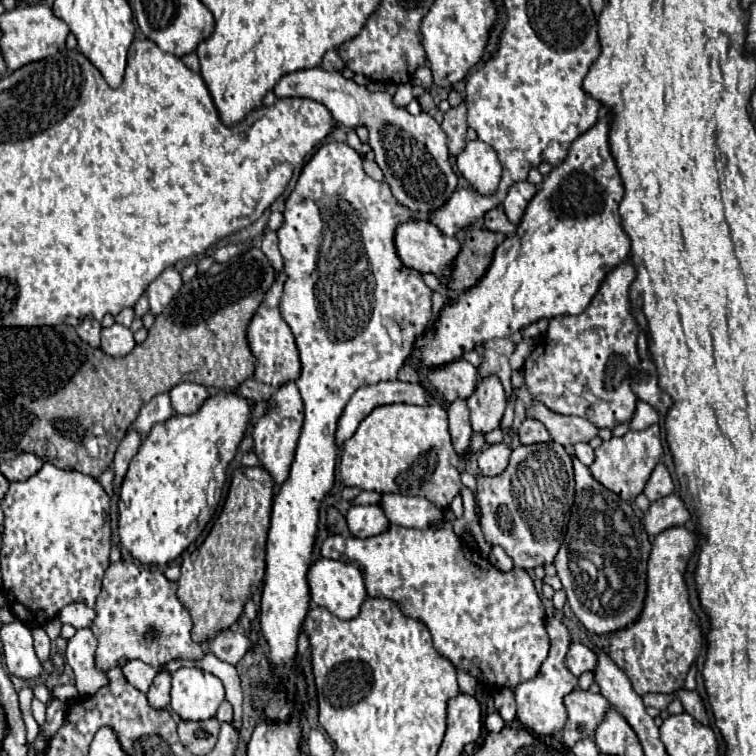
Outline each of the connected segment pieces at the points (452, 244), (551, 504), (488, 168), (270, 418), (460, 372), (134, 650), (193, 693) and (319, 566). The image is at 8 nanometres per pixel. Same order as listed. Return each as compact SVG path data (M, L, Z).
M411 220L411 222L399 224L395 230L393 242L395 242L397 256L405 266L419 272L431 272L439 278L445 278L449 274L449 264L461 248L455 236L443 236L443 232L439 232L439 228L435 228L435 224L431 224L429 220Z
M543 442L543 444L531 444L531 446L517 446L511 452L509 466L503 474L487 478L477 478L477 502L481 506L481 530L485 534L485 540L491 544L499 544L505 548L505 552L511 556L513 564L525 570L531 570L535 566L545 566L553 562L561 540L561 528L569 522L571 506L575 496L575 478L573 478L573 460L565 452L565 448L557 442Z
M479 138L467 142L465 150L457 154L457 168L481 194L495 192L501 178L497 152Z
M289 382L281 386L277 394L271 396L271 400L267 402L265 416L261 416L255 422L253 432L251 432L253 442L255 442L253 450L259 458L259 464L267 470L267 474L273 478L275 484L285 482L289 476L289 468L295 458L295 448L297 448L299 434L301 434L301 426L303 426L303 400L299 396L295 382Z
M455 360L447 366L433 368L427 372L431 386L435 386L447 402L467 400L471 392L475 392L475 384L479 382L479 372L467 360Z
M119 560L107 568L91 624L91 632L99 640L95 656L99 670L107 672L133 658L149 666L161 666L175 658L195 660L203 656L203 648L191 640L193 622L185 606L177 600L175 590L177 584L161 570L151 570L131 560Z
M179 668L171 680L171 710L181 720L209 720L225 700L223 684L217 676L199 668Z
M321 558L311 566L309 588L311 588L311 600L317 606L327 608L331 614L335 614L341 620L353 620L355 616L359 616L363 600L367 598L365 580L363 580L363 574L359 572L359 568L355 568L353 564L329 560L329 558Z

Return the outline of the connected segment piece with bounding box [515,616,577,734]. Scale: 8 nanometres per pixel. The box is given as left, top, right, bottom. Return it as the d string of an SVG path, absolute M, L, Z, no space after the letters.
M548 618L546 620L546 630L550 639L550 650L547 660L543 662L539 674L531 680L521 682L515 688L515 696L517 696L517 718L521 724L529 726L533 732L537 734L555 734L563 728L565 724L565 706L563 706L563 696L567 696L569 692L575 690L577 686L577 678L569 672L569 668L565 666L565 652L571 644L571 636L568 628L561 624L559 618Z

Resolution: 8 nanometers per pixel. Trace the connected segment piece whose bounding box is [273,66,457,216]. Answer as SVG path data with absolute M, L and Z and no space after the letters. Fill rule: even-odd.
M319 66L285 74L273 92L277 98L301 96L321 102L343 126L367 126L369 146L375 152L375 162L383 170L385 182L389 184L395 200L409 208L413 216L429 216L455 192L457 174L451 164L447 136L429 114L421 112L419 116L413 116L403 108L395 108L387 92L369 92L365 86L343 78L339 72L325 72Z

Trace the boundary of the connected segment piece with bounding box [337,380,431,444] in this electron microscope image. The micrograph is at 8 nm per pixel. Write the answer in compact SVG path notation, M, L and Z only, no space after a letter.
M389 380L389 382L379 382L373 386L363 386L359 388L349 404L345 406L339 426L337 426L337 444L343 444L347 438L351 438L361 424L365 416L371 414L377 406L385 404L419 404L419 406L429 406L431 404L431 394L425 390L423 384L419 382L401 382L401 380Z

